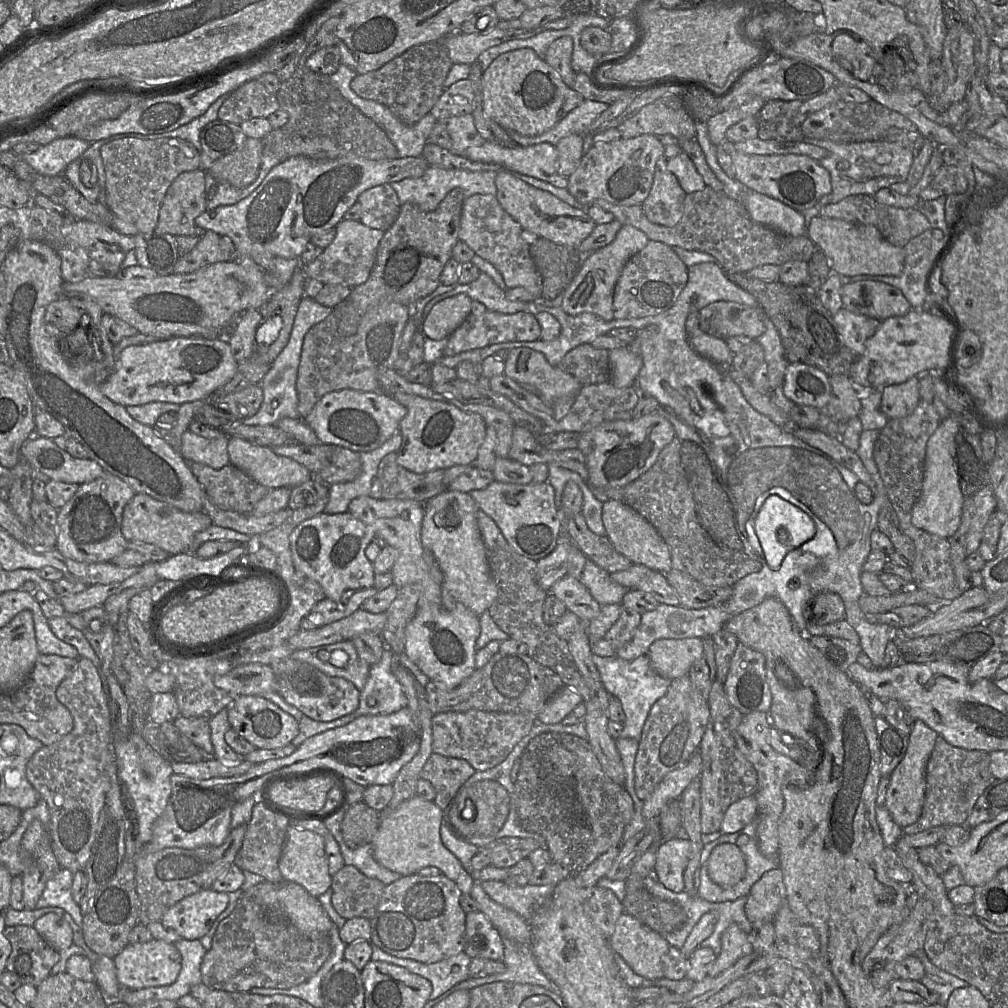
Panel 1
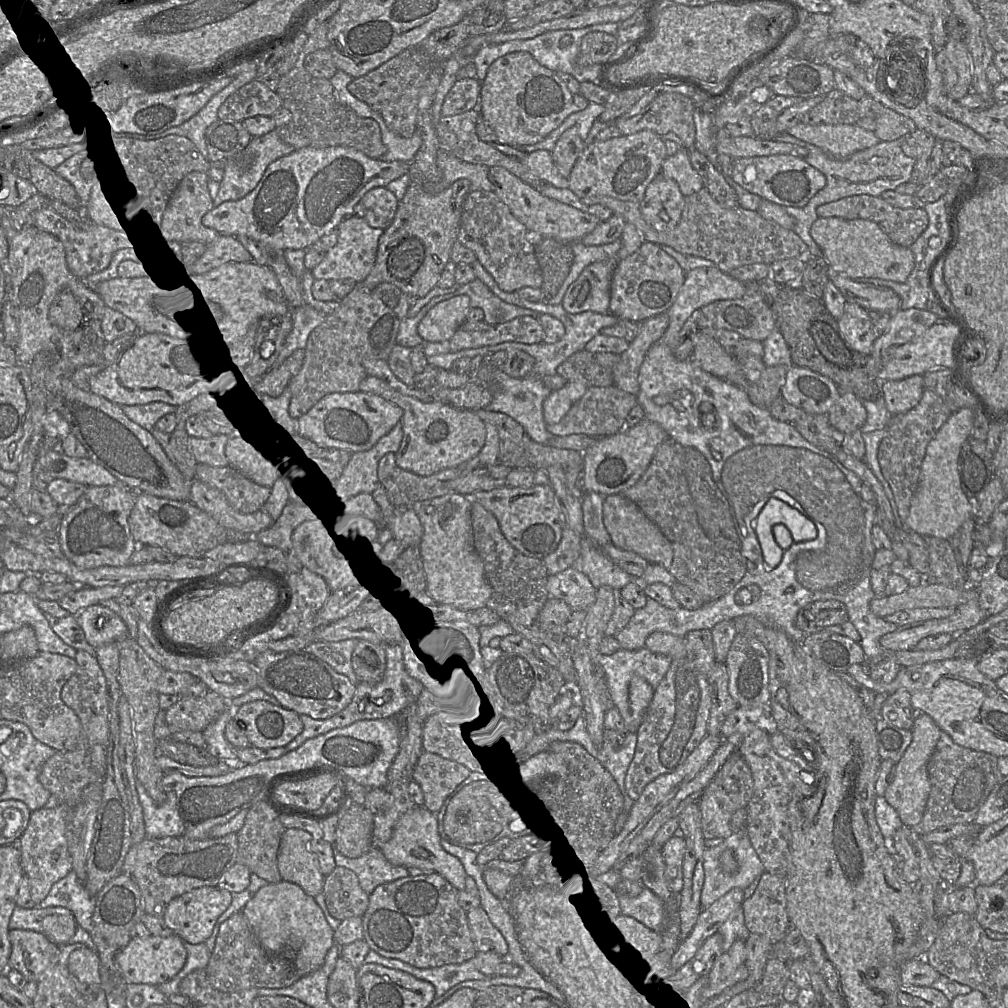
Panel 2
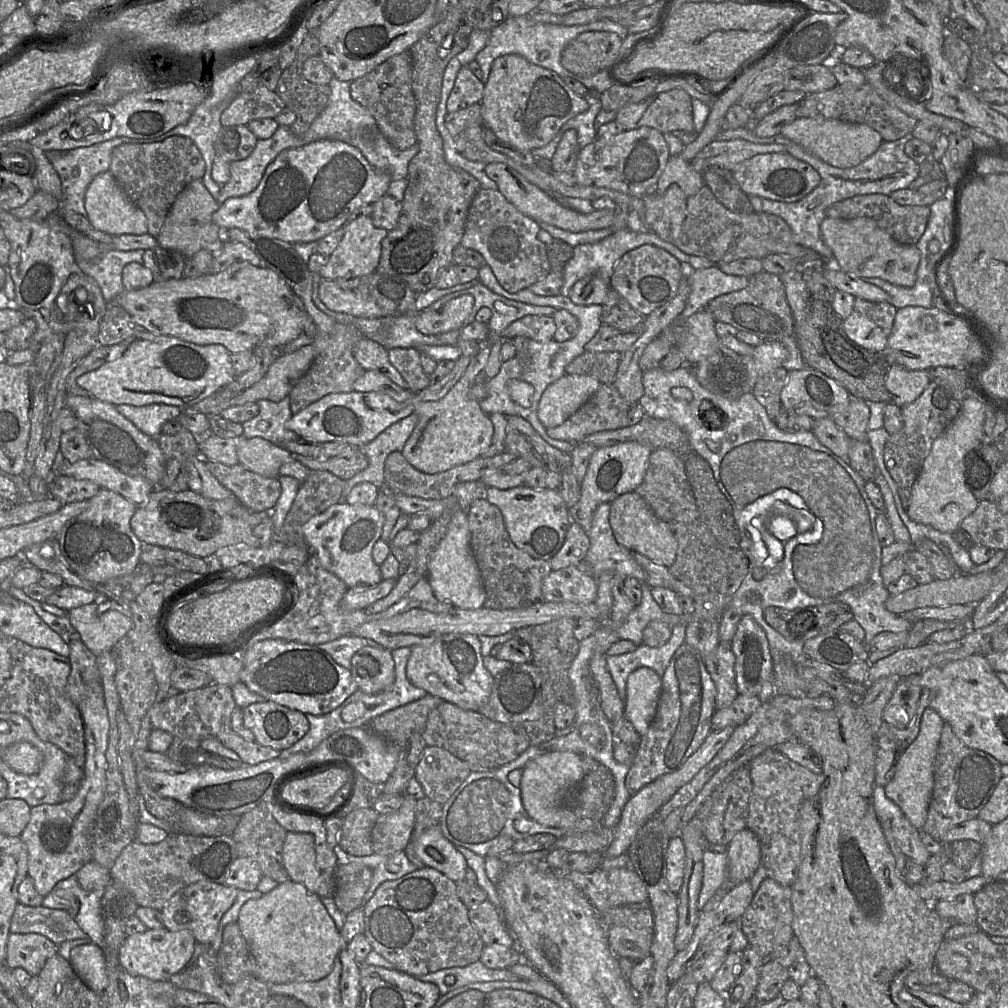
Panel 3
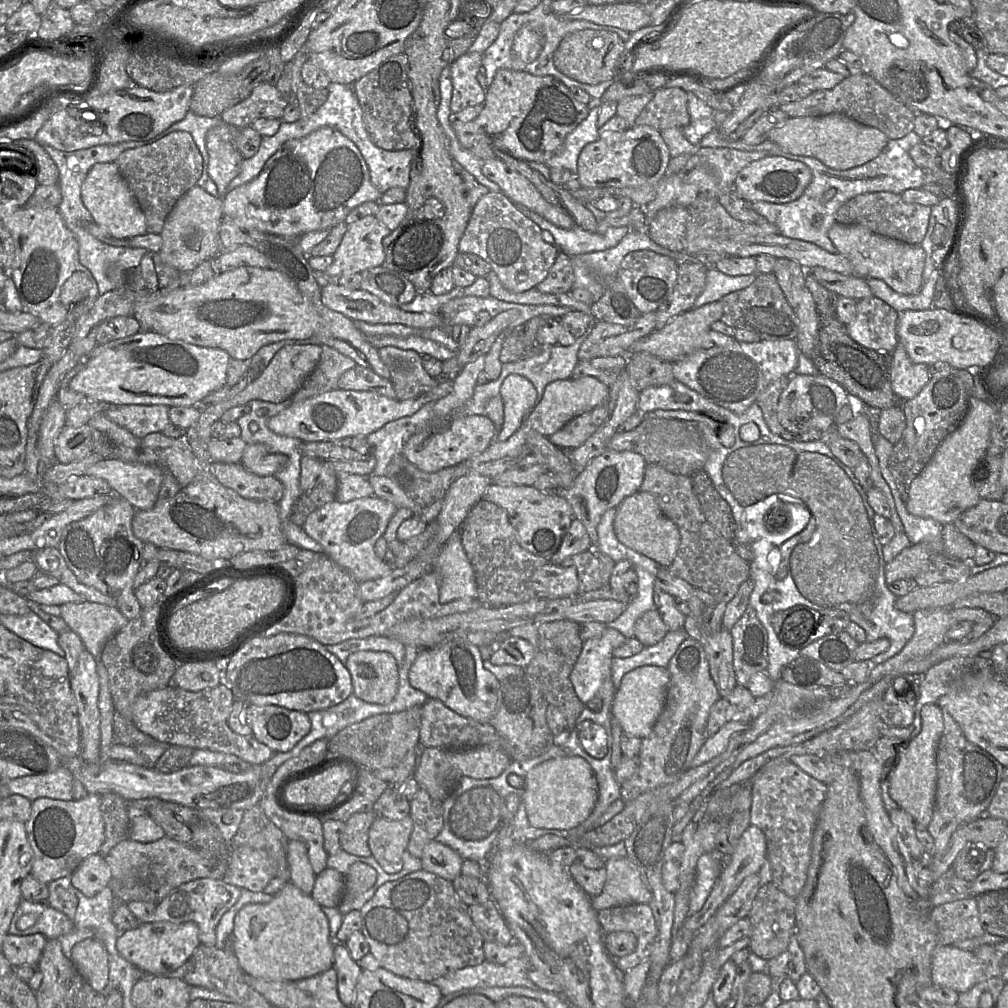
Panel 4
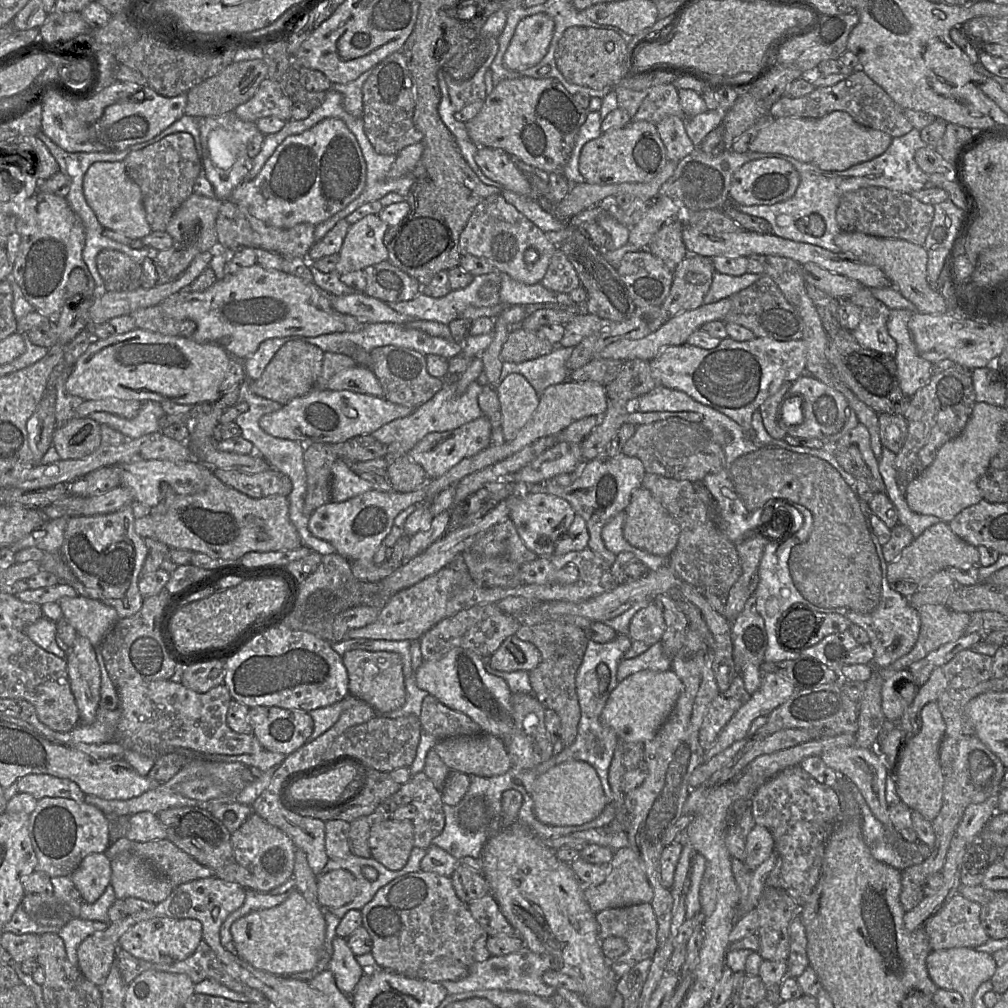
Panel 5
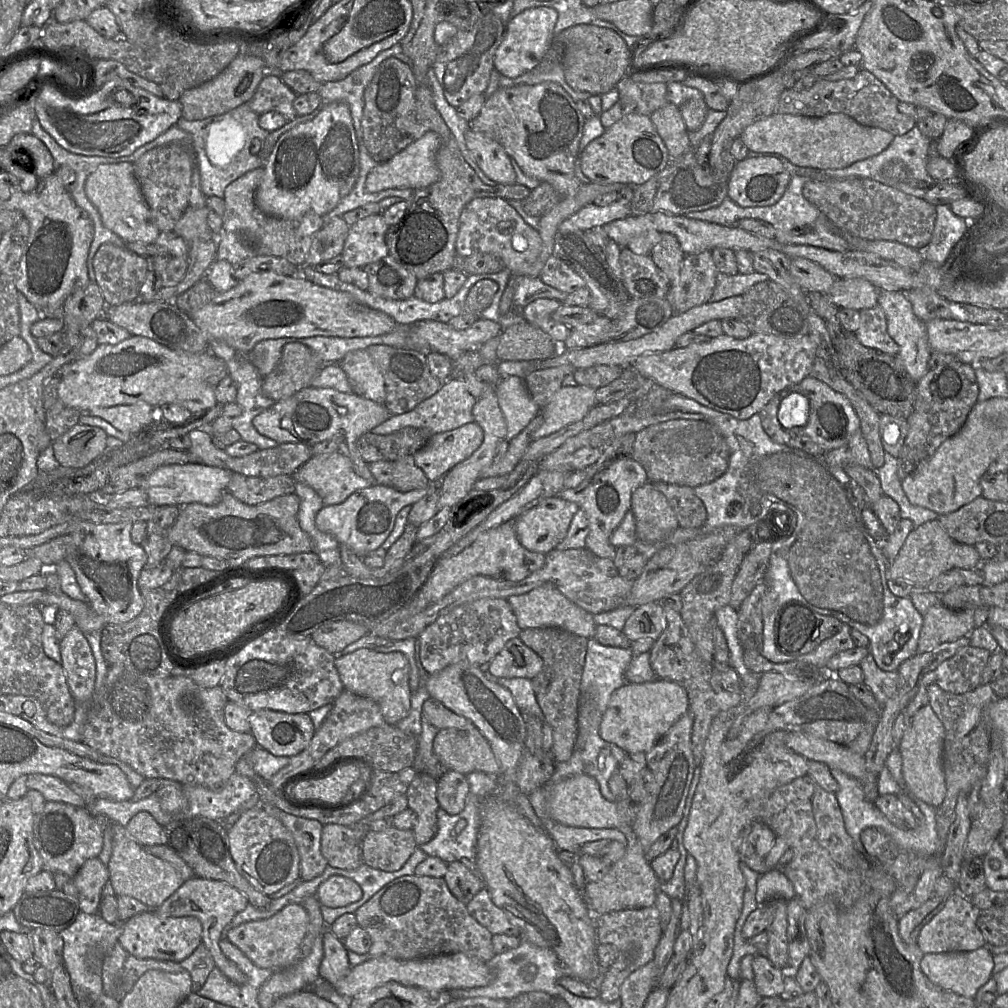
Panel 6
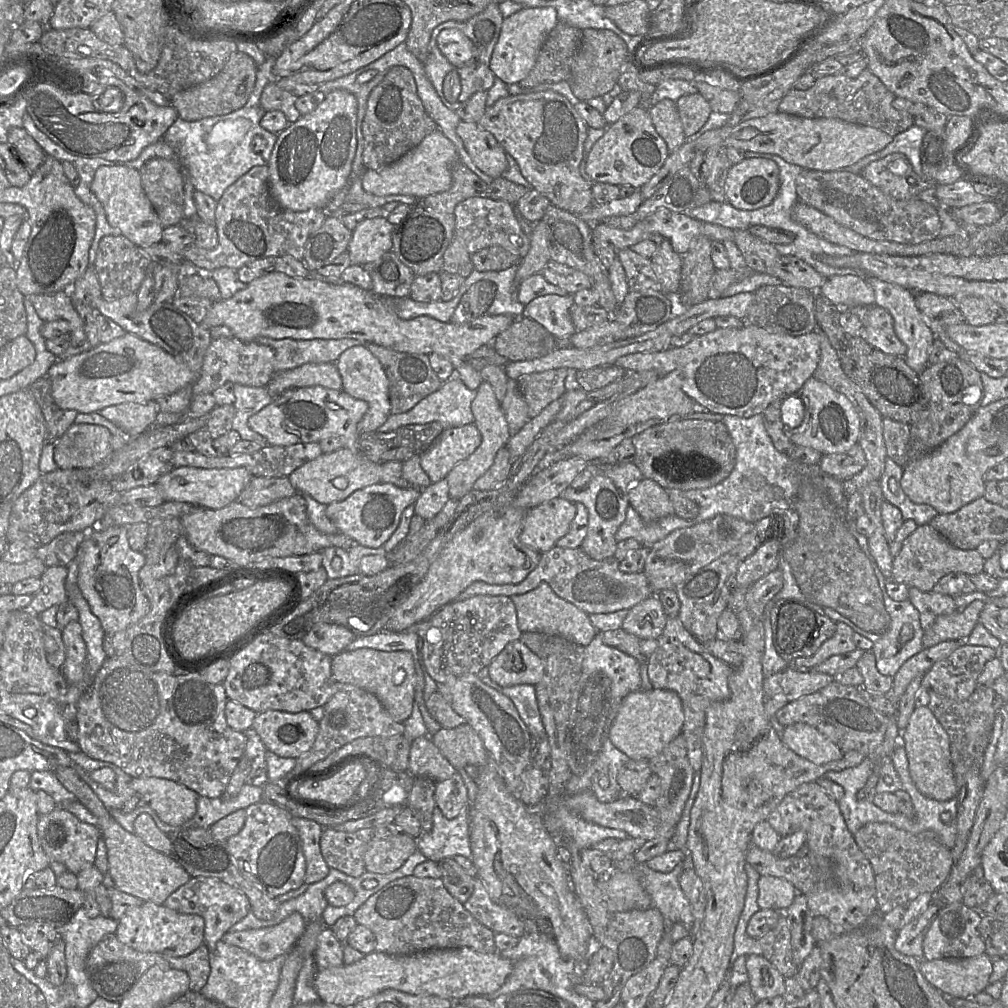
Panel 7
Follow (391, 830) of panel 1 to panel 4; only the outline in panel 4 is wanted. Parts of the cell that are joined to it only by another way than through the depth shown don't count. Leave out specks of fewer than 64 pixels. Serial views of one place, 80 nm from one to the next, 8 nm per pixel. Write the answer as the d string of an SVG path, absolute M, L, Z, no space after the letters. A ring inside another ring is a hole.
M435 840L424 847L421 857L422 870L452 882L461 875L463 859L449 846Z

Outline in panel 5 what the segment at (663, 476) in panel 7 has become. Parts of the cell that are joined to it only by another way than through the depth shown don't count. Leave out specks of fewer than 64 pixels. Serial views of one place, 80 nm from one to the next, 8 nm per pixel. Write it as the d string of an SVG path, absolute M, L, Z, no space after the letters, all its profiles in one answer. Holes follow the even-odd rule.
M678 417L636 426L634 435L625 443L622 453L640 459L647 473L692 483L718 472L725 461L721 445L714 441L703 424Z

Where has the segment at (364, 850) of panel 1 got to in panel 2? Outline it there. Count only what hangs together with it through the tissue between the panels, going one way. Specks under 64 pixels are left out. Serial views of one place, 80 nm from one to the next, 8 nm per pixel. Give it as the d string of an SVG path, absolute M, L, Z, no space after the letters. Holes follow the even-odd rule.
M332 843L331 845L336 865L353 871L358 876L362 889L368 895L381 884L410 875L408 868L389 863L378 847L372 846L359 858L348 858L339 851L337 844Z

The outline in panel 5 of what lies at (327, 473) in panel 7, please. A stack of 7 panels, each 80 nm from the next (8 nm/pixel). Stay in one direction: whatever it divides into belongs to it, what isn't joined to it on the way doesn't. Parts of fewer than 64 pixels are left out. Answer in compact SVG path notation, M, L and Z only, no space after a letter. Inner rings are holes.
M337 458L331 469L331 501L344 502L372 489L372 485L357 475L351 464Z

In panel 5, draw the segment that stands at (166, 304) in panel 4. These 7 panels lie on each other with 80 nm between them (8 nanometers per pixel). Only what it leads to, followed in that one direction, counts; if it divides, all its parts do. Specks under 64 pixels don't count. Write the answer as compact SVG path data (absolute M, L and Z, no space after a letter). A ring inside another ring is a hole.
M260 266L245 267L228 274L202 292L178 292L159 306L171 318L188 319L196 323L192 340L199 344L220 346L239 360L250 357L267 339L357 332L365 325L351 315L336 311L331 304L331 295L314 282L305 282L282 270Z

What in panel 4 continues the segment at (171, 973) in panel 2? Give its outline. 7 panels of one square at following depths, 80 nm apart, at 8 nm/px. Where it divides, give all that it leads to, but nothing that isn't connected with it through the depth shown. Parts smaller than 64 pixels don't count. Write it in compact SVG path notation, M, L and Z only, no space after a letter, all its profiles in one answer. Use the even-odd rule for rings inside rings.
M168 921L141 923L138 927L120 932L116 947L128 962L148 975L165 975L178 969L200 945L199 928L195 922L172 923Z

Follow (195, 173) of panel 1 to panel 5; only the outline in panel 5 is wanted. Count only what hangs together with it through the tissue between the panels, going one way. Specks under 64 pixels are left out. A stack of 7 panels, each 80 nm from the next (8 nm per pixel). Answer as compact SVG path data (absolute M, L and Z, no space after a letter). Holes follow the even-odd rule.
M193 192L173 214L165 230L172 237L173 244L170 248L157 252L155 256L171 280L184 272L196 255L217 248L216 219L221 204L222 201L218 198L209 198Z

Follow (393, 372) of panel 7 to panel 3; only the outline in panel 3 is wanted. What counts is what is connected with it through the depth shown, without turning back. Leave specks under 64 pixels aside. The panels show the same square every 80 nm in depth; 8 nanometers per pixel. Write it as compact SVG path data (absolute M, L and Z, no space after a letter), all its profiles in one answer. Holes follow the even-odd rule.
M415 348L388 349L390 364L399 372L408 385L408 390L414 394L431 384L421 366L420 351Z

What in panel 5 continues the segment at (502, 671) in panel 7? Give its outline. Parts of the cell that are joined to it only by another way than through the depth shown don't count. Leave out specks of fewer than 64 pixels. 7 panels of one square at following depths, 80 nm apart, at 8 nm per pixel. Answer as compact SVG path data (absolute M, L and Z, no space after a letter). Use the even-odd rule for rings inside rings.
M515 635L504 640L500 647L488 658L489 665L498 671L523 670L530 672L541 661L538 649L530 642L522 641Z

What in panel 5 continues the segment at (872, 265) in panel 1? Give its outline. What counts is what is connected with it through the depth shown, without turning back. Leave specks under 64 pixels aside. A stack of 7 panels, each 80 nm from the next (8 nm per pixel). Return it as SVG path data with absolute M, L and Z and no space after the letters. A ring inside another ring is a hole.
M841 231L834 238L843 253L851 253L861 261L879 267L891 282L891 286L912 302L916 312L940 315L948 312L948 306L941 294L932 288L927 280L927 252L923 246L901 239L876 237L861 232Z

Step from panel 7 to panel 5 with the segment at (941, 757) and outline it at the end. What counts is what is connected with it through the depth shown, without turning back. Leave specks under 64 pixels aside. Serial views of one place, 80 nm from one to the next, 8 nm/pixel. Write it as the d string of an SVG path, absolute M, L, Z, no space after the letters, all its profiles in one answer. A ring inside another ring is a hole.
M930 702L924 705L920 713L921 728L918 733L906 738L901 746L899 762L896 761L894 781L896 791L901 802L906 804L911 810L918 811L926 820L932 821L939 813L943 801L943 774L939 761L939 748L945 734L946 725L939 711L936 702Z

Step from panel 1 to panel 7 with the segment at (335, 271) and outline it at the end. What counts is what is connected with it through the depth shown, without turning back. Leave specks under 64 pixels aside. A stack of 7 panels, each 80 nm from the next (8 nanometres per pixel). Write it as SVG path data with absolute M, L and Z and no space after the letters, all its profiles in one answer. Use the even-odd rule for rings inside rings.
M384 216L360 222L351 232L347 248L351 264L364 265L391 251L393 229Z

